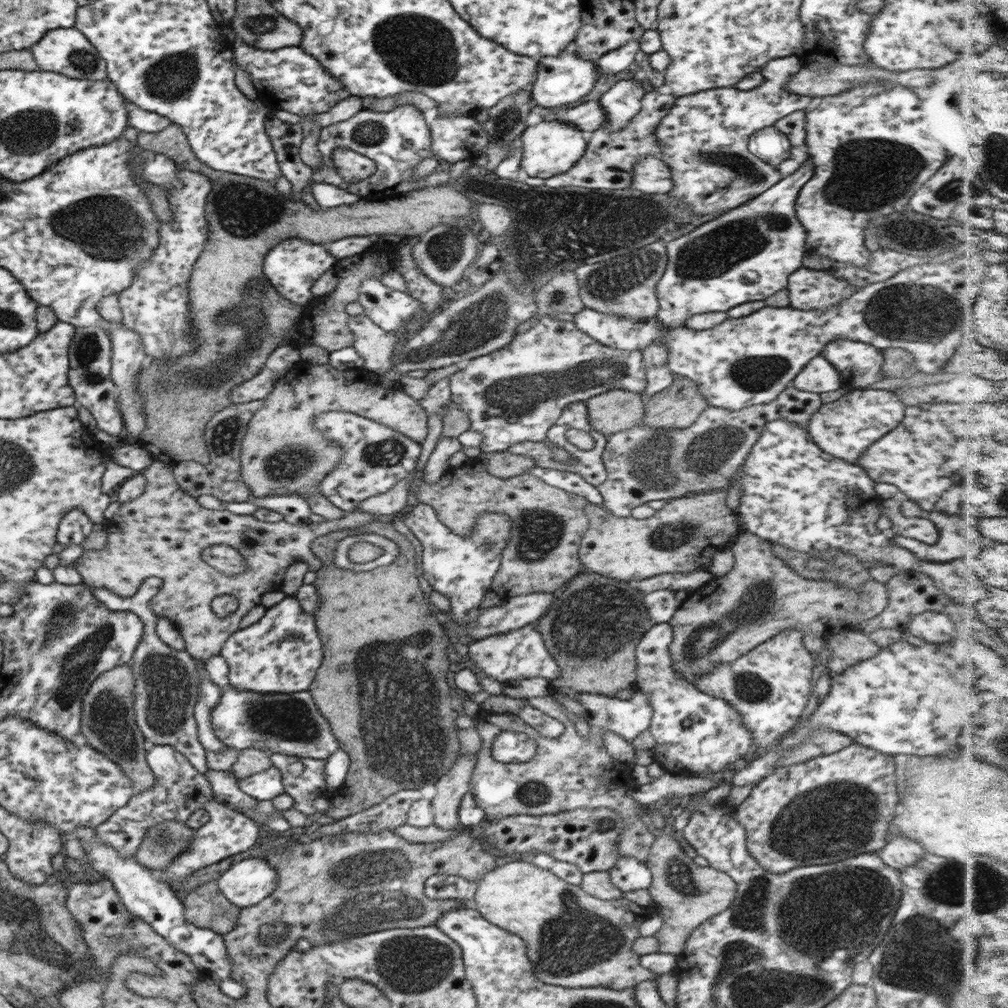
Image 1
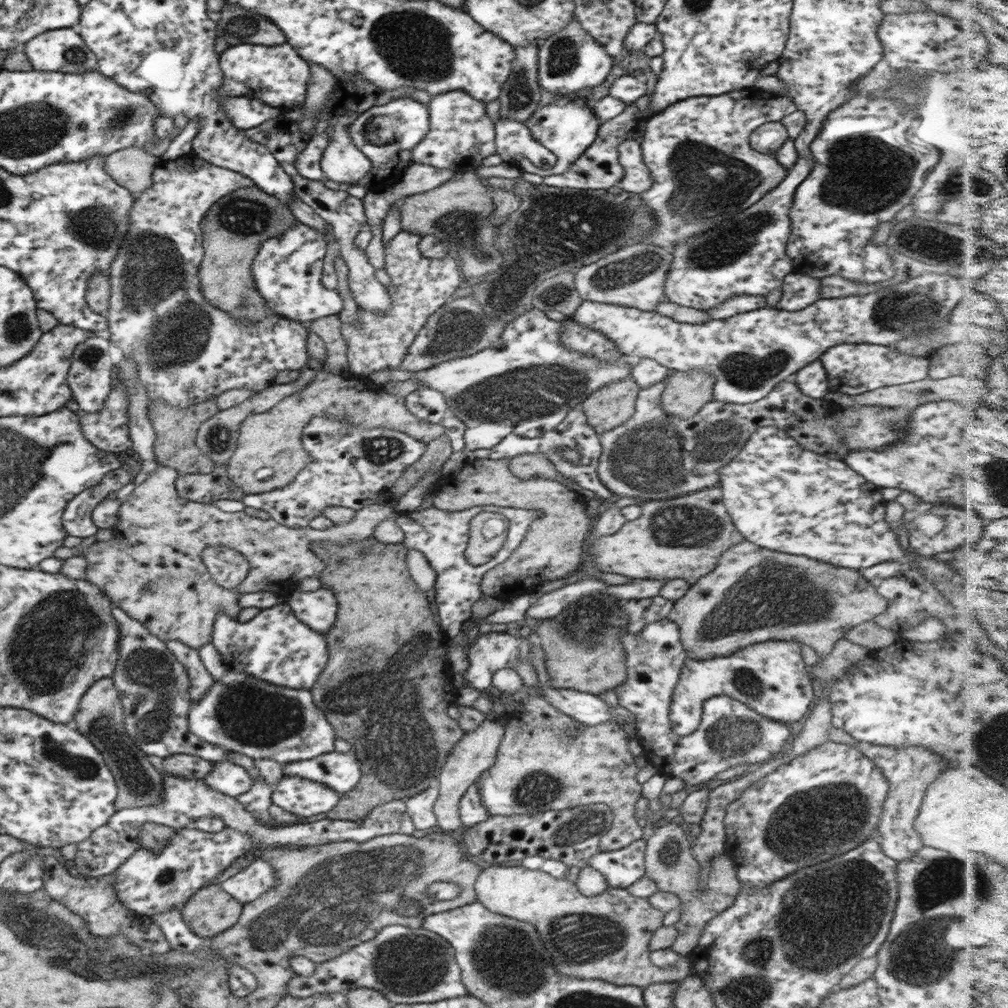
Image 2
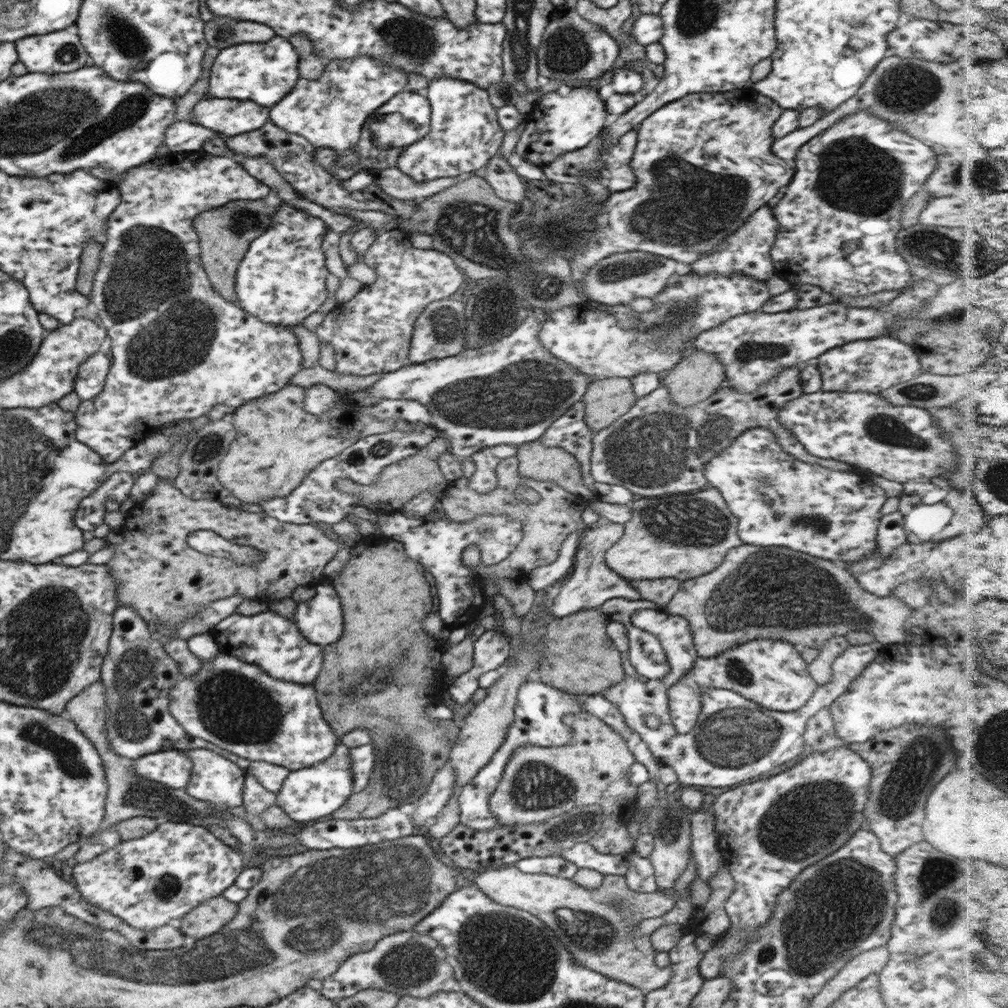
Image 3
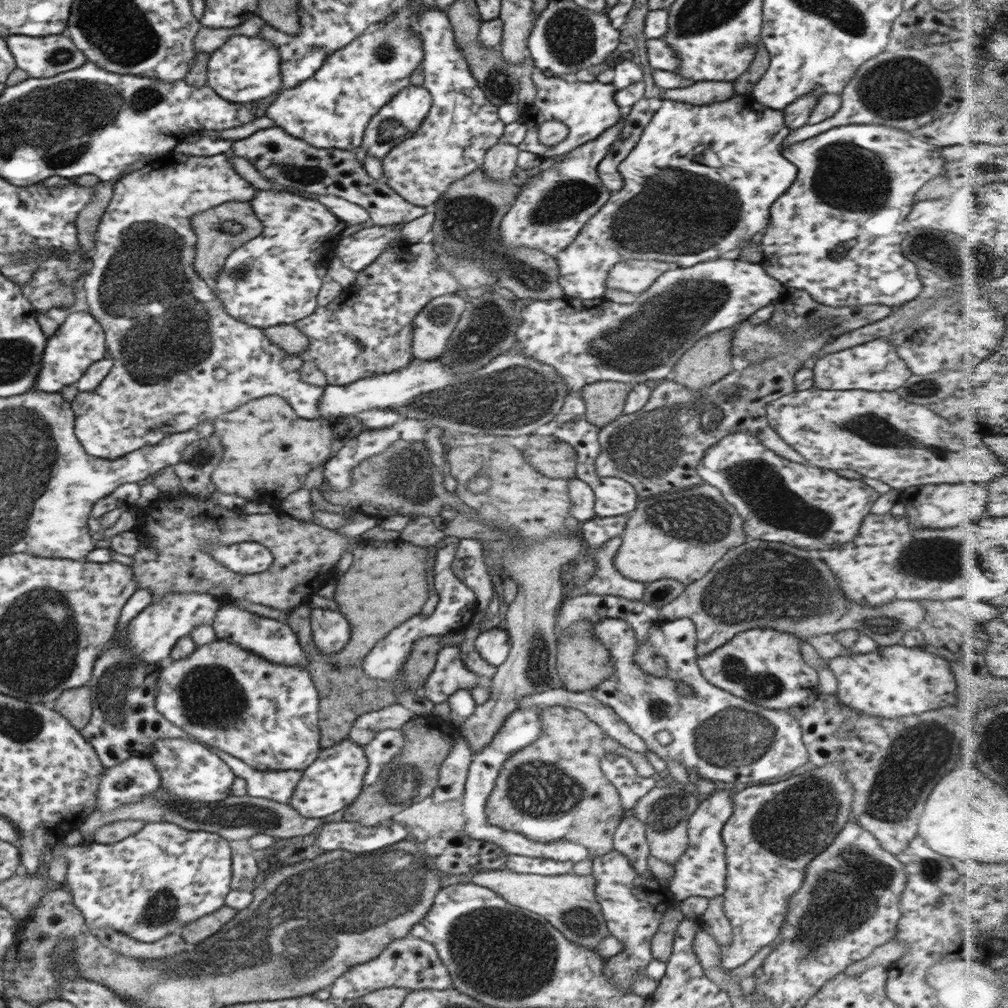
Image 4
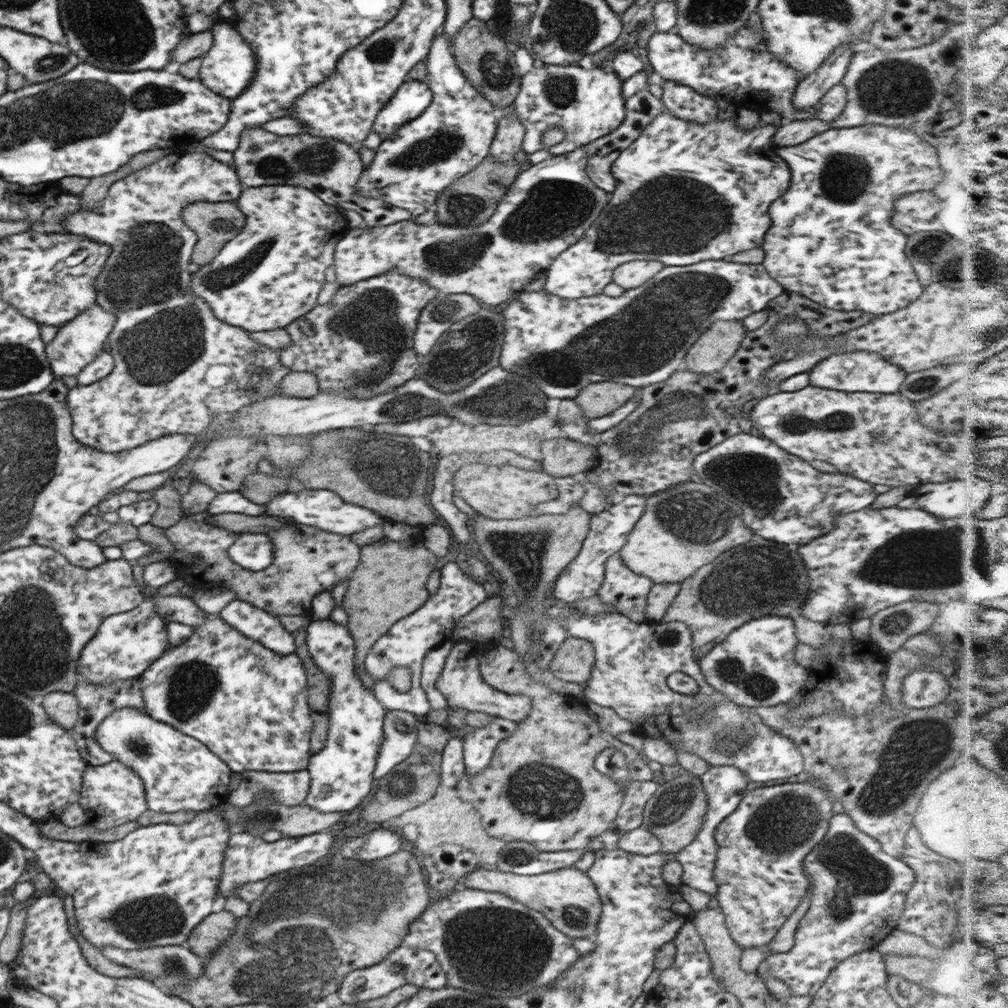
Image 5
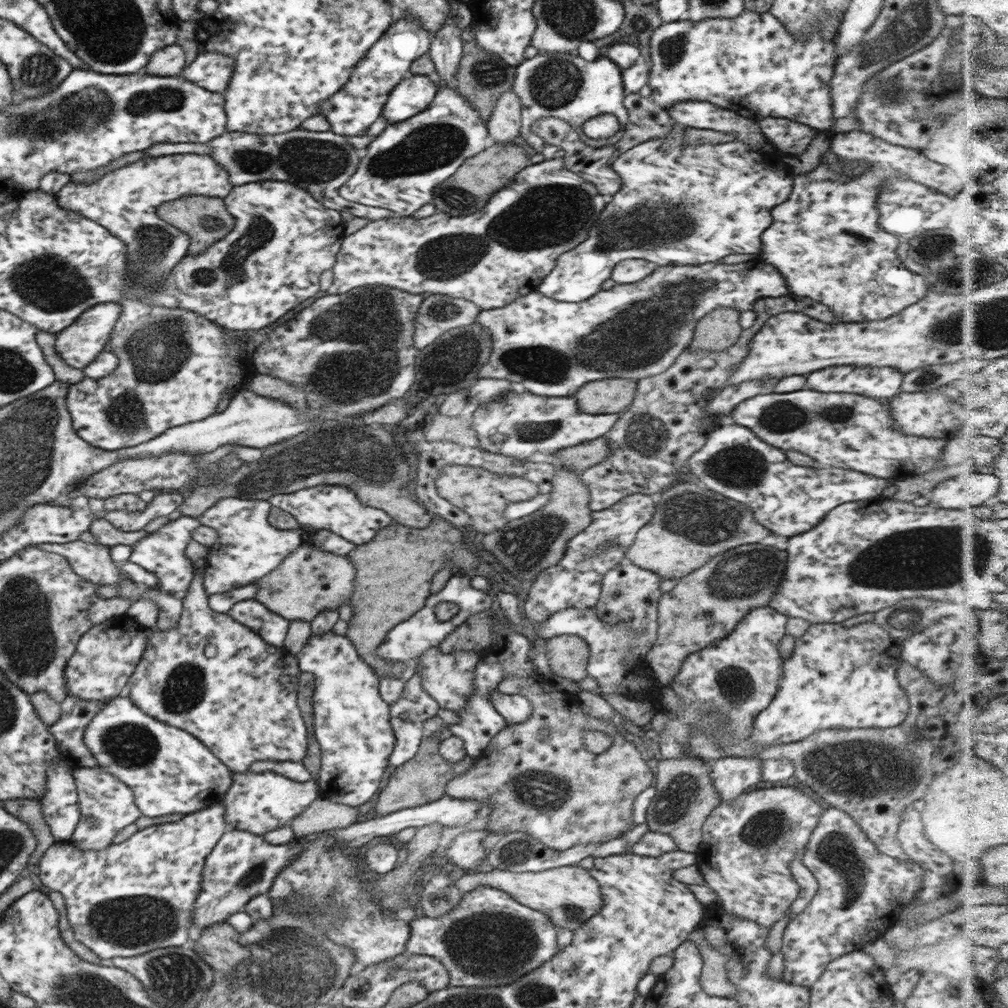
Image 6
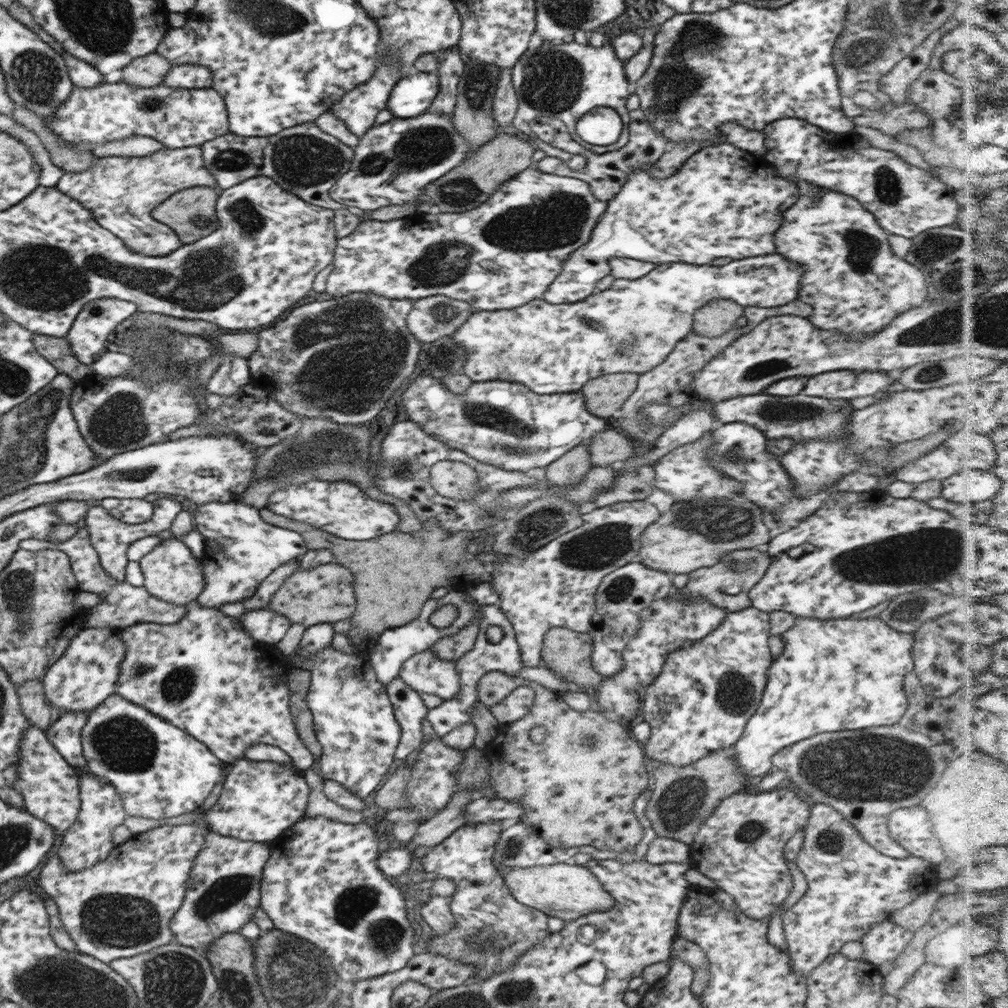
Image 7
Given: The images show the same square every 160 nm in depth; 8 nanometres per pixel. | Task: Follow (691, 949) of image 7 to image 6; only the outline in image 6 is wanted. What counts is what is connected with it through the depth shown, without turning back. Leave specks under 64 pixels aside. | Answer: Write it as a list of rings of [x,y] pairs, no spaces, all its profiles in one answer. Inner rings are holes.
[[[700,927],[689,933],[687,939],[697,947],[701,957],[702,967],[699,975],[701,990],[715,997],[730,998],[736,988],[730,984],[725,974],[727,957],[703,938]]]

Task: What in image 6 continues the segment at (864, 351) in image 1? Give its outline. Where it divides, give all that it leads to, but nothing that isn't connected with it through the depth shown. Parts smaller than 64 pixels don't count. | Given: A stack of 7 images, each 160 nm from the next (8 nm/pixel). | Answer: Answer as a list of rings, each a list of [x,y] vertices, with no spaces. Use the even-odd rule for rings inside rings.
[[[829,366],[805,376],[807,390],[888,399],[900,393],[902,373],[889,366]]]

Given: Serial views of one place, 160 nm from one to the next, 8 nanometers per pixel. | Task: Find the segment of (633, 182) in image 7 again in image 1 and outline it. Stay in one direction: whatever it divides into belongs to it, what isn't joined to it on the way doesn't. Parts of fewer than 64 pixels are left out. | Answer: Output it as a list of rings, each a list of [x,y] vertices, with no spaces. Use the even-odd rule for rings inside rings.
[[[789,55],[783,58],[774,58],[766,62],[760,69],[760,75],[764,81],[749,91],[738,91],[735,88],[728,90],[709,89],[679,96],[674,100],[667,114],[654,128],[654,135],[660,150],[660,160],[669,167],[673,190],[667,192],[667,196],[675,201],[685,203],[687,208],[695,215],[716,214],[719,211],[731,210],[756,198],[761,192],[767,190],[782,180],[776,169],[769,163],[762,162],[753,156],[746,147],[748,138],[756,130],[771,126],[779,118],[795,111],[804,111],[811,100],[809,96],[793,94],[784,86],[793,73],[801,68],[798,58]]]

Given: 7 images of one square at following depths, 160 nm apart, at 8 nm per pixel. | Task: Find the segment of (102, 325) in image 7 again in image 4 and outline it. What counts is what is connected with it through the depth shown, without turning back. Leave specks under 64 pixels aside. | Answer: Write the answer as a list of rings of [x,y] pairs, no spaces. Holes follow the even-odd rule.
[[[87,311],[69,313],[57,330],[47,337],[39,374],[29,391],[59,392],[64,386],[74,383],[89,365],[101,360],[106,349],[103,329],[93,315]]]

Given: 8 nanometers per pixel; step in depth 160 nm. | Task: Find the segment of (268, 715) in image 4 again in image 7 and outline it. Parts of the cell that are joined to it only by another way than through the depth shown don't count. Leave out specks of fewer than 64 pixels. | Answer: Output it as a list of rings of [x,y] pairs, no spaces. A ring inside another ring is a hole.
[[[196,600],[188,602],[185,608],[185,616],[179,622],[170,625],[135,623],[120,630],[125,658],[119,664],[114,693],[184,730],[211,750],[223,764],[235,762],[244,756],[248,746],[261,743],[280,748],[300,772],[309,769],[314,760],[298,737],[287,710],[287,688],[277,686],[278,677],[290,669],[283,667],[283,655],[273,645],[251,639],[233,616],[201,607]]]

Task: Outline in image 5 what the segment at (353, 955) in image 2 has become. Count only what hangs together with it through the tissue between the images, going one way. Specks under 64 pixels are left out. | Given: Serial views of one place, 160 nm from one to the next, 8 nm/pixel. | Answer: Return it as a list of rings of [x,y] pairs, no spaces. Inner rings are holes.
[[[399,945],[386,954],[377,964],[348,972],[336,990],[337,996],[345,1004],[355,1004],[359,1001],[373,1000],[389,994],[403,985],[413,985],[418,988],[439,990],[447,986],[445,973],[441,970],[435,955],[428,950],[417,950]]]

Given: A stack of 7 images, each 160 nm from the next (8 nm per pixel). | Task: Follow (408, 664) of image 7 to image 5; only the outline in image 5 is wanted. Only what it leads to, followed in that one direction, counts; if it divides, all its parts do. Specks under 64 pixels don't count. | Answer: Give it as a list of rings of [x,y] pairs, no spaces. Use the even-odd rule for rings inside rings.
[[[473,641],[456,642],[449,650],[447,658],[443,661],[443,670],[439,672],[434,686],[445,699],[447,709],[463,709],[468,713],[484,713],[515,722],[527,718],[527,714],[531,712],[532,708],[531,698],[522,694],[499,692],[481,679],[477,665],[479,665],[479,655],[482,654],[482,650],[483,647]]]

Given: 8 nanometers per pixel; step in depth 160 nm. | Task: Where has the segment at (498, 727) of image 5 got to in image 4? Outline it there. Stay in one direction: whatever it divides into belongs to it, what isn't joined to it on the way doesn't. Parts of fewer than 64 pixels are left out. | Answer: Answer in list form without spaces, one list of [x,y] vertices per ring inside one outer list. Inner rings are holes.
[[[537,707],[516,709],[501,723],[499,730],[493,735],[493,738],[491,738],[488,744],[472,755],[472,759],[468,766],[467,778],[464,783],[464,791],[462,792],[462,814],[465,820],[464,830],[469,838],[492,842],[508,854],[553,859],[561,862],[571,861],[572,863],[579,862],[581,859],[591,859],[592,857],[587,852],[587,849],[579,844],[567,842],[566,840],[533,842],[525,838],[523,834],[519,834],[518,832],[507,833],[502,828],[491,826],[485,820],[485,801],[491,789],[495,786],[495,780],[497,780],[497,774],[499,774],[499,769],[501,768],[500,764],[505,762],[505,759],[509,758],[510,754],[532,743],[539,736],[541,722],[540,713],[542,711],[541,709],[537,709]]]

